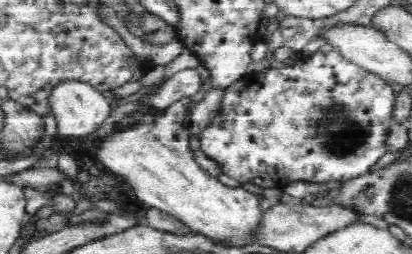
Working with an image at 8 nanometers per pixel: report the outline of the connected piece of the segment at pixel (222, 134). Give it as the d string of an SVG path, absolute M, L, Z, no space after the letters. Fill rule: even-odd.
M327 43L325 46L313 53L302 55L293 64L285 66L282 69L267 69L260 73L249 72L239 81L233 83L229 87L223 89L221 99L219 99L219 107L215 111L215 115L211 117L211 121L203 127L199 140L201 149L207 157L215 160L222 173L237 179L240 183L249 182L253 185L259 185L265 189L281 189L289 185L290 181L310 181L311 183L333 183L333 181L342 181L345 183L358 175L367 173L386 151L386 132L388 131L389 123L393 119L393 87L388 81L383 80L379 75L372 72L367 72L358 64L347 60L347 57L342 54L333 44Z

